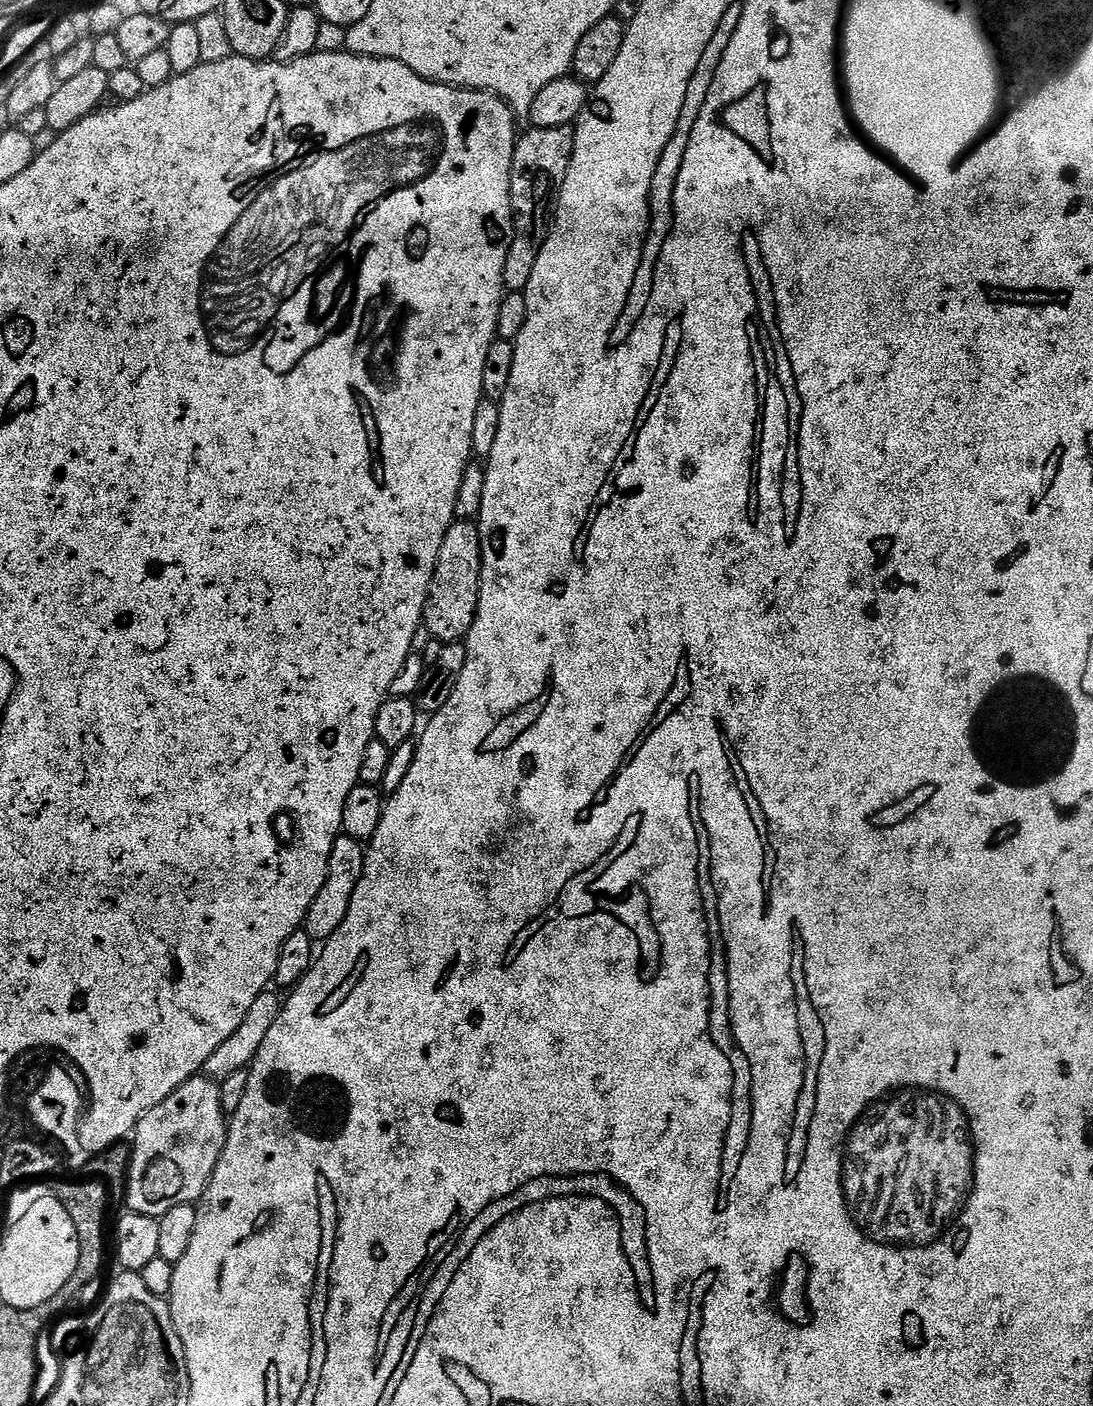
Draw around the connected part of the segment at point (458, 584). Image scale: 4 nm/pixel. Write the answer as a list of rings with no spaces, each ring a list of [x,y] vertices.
[[[457,519],[446,530],[446,538],[442,538],[442,550],[438,554],[434,578],[428,591],[428,605],[424,607],[422,624],[428,629],[431,639],[460,642],[467,637],[468,631],[474,626],[474,618],[478,614],[481,574],[482,538],[480,537],[480,525],[470,520]]]

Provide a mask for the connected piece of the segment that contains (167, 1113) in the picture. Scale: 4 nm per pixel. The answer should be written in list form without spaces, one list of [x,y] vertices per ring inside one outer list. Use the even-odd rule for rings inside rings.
[[[201,1074],[192,1076],[182,1086],[178,1086],[178,1090],[174,1090],[174,1094],[170,1094],[170,1098],[166,1098],[166,1102],[158,1102],[158,1106],[154,1106],[154,1110],[150,1110],[143,1118],[139,1120],[134,1129],[134,1143],[132,1144],[132,1165],[128,1171],[128,1186],[126,1189],[127,1207],[138,1214],[146,1214],[147,1216],[161,1217],[166,1214],[166,1210],[174,1210],[174,1206],[182,1206],[183,1204],[196,1204],[203,1197],[206,1186],[210,1182],[210,1178],[214,1174],[214,1166],[218,1166],[218,1158],[222,1154],[222,1150],[226,1146],[226,1138],[228,1137],[229,1117],[222,1106],[222,1098],[220,1097],[220,1084],[217,1081]]]

